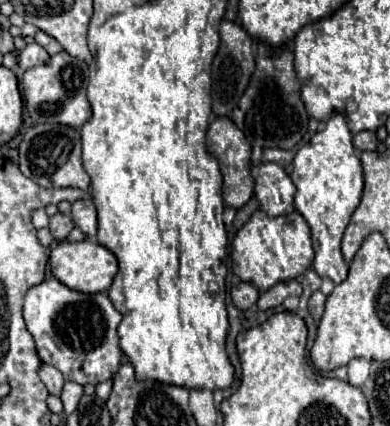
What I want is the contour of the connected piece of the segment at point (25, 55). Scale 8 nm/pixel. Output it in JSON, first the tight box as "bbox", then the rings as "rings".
{"bbox":[19,43,49,71],"rings":[[[31,43],[31,45],[27,45],[27,47],[21,51],[21,55],[19,55],[19,67],[27,71],[27,69],[39,65],[39,63],[45,63],[47,59],[49,59],[47,51],[45,51],[43,47],[39,47],[37,43]]]}

